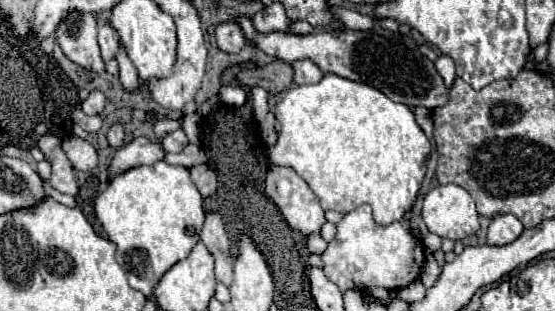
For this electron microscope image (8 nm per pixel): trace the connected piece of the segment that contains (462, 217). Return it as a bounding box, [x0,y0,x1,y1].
[421,184,479,240]

